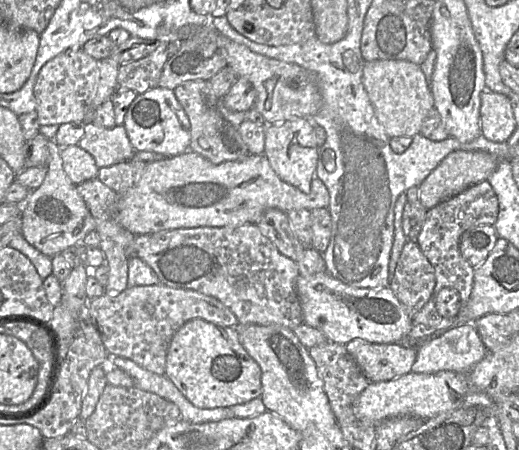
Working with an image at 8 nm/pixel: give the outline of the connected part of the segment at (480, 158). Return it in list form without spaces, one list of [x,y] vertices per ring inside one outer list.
[[[452,151],[440,161],[418,186],[419,201],[427,210],[431,209],[445,199],[460,193],[467,187],[487,180],[497,165],[498,158],[484,151]]]

